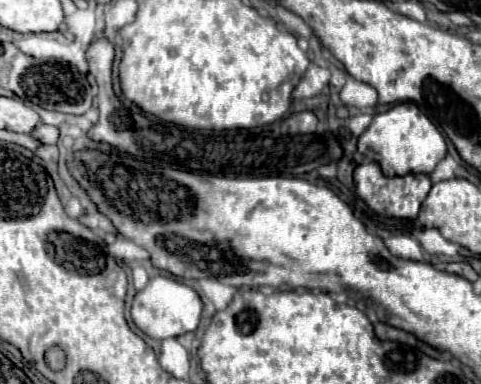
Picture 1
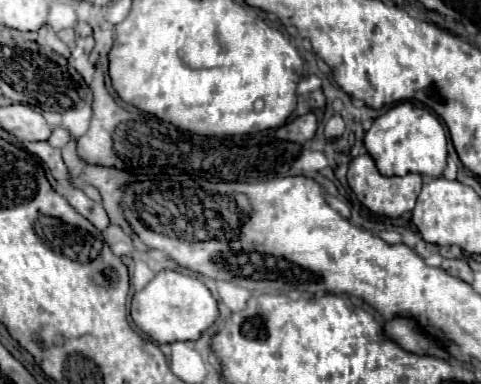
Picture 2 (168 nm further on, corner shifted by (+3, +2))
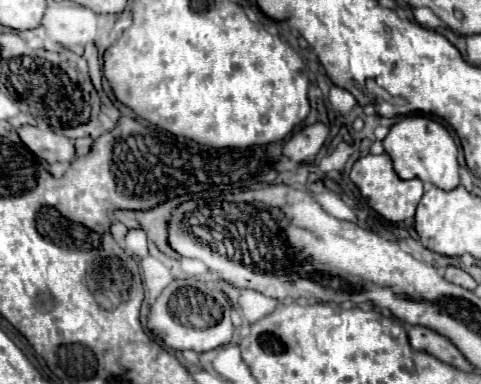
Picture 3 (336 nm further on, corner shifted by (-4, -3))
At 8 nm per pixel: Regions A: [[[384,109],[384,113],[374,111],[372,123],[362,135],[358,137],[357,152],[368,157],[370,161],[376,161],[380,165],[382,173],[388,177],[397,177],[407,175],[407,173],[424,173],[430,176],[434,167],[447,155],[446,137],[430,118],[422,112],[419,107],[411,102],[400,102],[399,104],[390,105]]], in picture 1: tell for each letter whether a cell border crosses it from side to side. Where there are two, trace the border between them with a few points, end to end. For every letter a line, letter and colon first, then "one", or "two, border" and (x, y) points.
A: one

